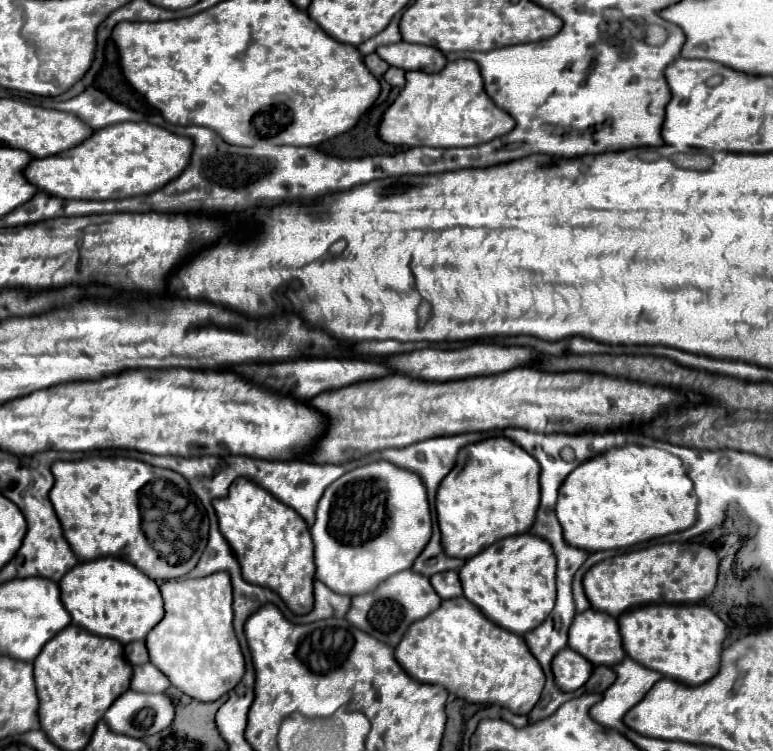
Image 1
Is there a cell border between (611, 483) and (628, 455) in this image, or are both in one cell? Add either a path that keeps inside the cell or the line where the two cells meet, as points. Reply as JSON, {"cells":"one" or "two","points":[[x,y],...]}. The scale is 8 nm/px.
{"cells":"one","points":[[616,469]]}

